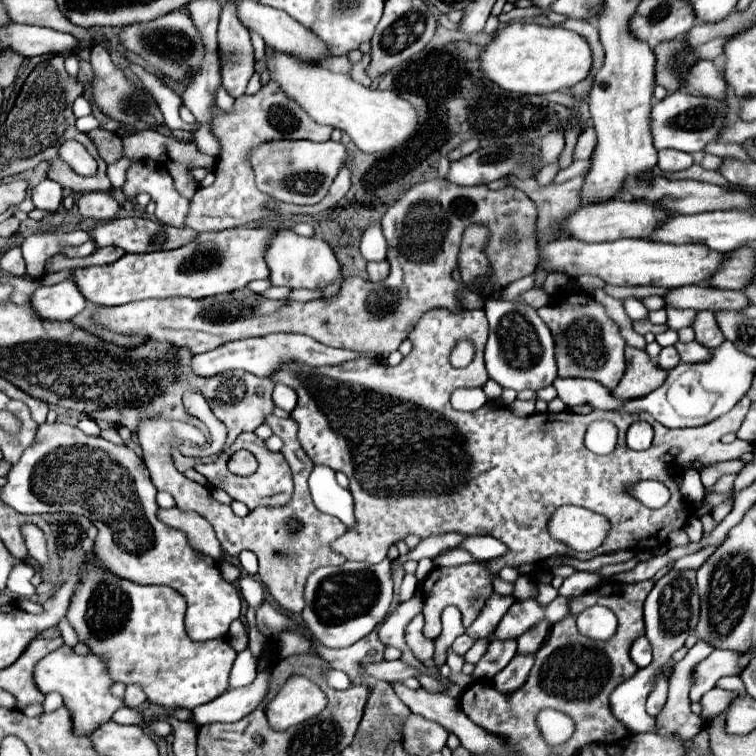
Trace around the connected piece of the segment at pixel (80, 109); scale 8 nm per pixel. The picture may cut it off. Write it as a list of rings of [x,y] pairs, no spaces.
[[[79,96],[73,103],[73,112],[76,118],[91,114],[92,107],[90,101],[84,96]]]

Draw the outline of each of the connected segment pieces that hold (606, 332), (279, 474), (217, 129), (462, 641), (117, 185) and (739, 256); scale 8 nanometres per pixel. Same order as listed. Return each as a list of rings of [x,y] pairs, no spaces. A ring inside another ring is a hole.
[[[569,301],[551,303],[541,307],[539,317],[543,317],[545,325],[551,329],[555,339],[555,359],[559,377],[585,377],[595,379],[601,385],[615,389],[625,371],[623,347],[625,341],[619,335],[617,325],[607,317],[605,309],[597,301],[589,301],[585,305],[573,305]]]
[[[241,433],[241,435],[237,437],[237,441],[235,441],[229,449],[225,449],[223,453],[219,453],[219,459],[217,459],[217,461],[213,461],[213,463],[199,463],[195,469],[197,469],[201,475],[207,477],[209,485],[213,485],[215,489],[223,489],[231,499],[245,503],[250,511],[259,506],[284,506],[290,501],[293,495],[293,481],[291,481],[289,463],[285,461],[285,457],[283,457],[281,453],[269,451],[267,445],[265,445],[265,441],[259,439],[255,433]],[[239,449],[249,449],[249,451],[257,457],[257,471],[255,471],[253,475],[249,475],[249,477],[233,475],[233,473],[229,473],[229,469],[227,469],[229,457],[231,457],[235,451],[239,451]],[[280,493],[282,493],[281,501],[267,501],[267,497],[273,497],[273,495],[279,495]]]
[[[269,81],[265,87],[261,87],[255,95],[243,95],[235,99],[233,111],[215,111],[215,117],[209,121],[211,133],[217,137],[221,151],[217,155],[215,163],[215,183],[211,187],[197,189],[195,197],[191,199],[191,209],[187,217],[187,225],[195,231],[223,231],[231,227],[243,227],[247,223],[259,221],[269,215],[317,215],[331,207],[335,207],[347,193],[351,181],[349,171],[343,167],[339,171],[339,177],[333,181],[329,193],[325,199],[317,205],[289,205],[281,203],[265,193],[261,193],[255,187],[255,173],[249,165],[249,155],[255,147],[267,141],[279,141],[279,139],[309,139],[309,141],[327,141],[331,137],[333,127],[321,125],[313,121],[301,107],[293,105],[291,99],[279,89],[275,81]]]
[[[468,635],[458,636],[452,644],[453,651],[459,656],[463,656],[474,644],[475,639],[470,639]]]
[[[123,157],[117,163],[113,163],[113,165],[107,167],[107,175],[111,179],[113,189],[123,189],[125,181],[127,181],[127,171],[129,171],[131,165],[133,165],[133,161],[129,157]]]
[[[739,247],[723,257],[721,267],[713,273],[709,287],[715,289],[743,289],[747,281],[751,281],[751,273],[755,269],[755,255],[749,247]]]

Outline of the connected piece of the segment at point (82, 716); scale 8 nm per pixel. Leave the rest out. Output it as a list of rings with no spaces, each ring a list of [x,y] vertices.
[[[61,645],[59,649],[51,651],[47,657],[43,657],[35,665],[33,679],[35,679],[37,689],[43,695],[59,693],[63,697],[63,703],[71,713],[71,723],[73,723],[75,735],[87,735],[87,733],[91,735],[97,727],[107,723],[117,709],[125,707],[125,703],[111,693],[113,679],[107,671],[107,661],[103,655],[89,653],[83,657],[83,655],[77,655],[73,651],[73,647]]]

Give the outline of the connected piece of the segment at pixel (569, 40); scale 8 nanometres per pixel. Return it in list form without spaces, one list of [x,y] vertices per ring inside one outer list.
[[[513,21],[499,29],[483,47],[479,63],[483,75],[501,89],[535,95],[563,91],[583,81],[591,69],[591,51],[581,35],[563,27],[541,27]]]

